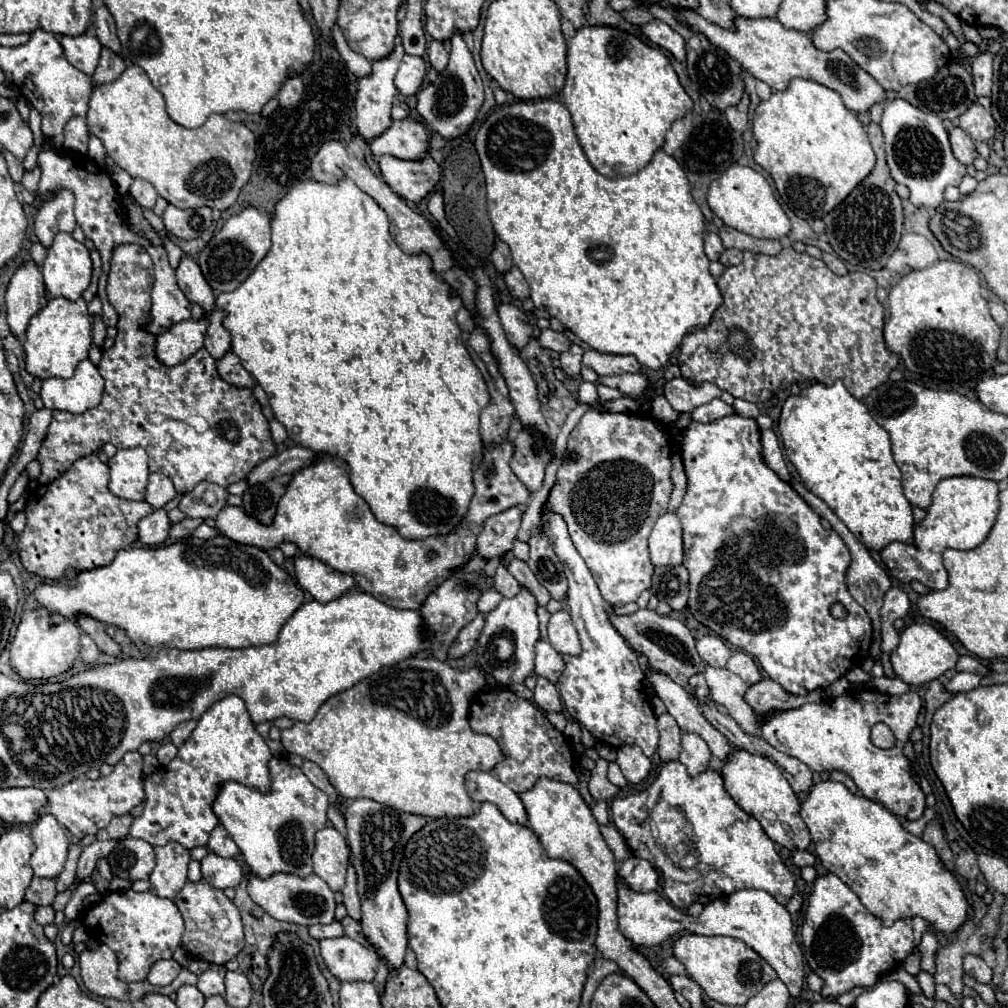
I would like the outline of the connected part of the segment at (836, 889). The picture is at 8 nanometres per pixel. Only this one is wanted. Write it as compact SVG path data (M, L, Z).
M828 872L816 878L808 898L802 946L808 966L824 980L822 996L836 998L854 986L872 986L888 970L902 966L914 950L914 938L910 920L900 918L892 926L884 926L836 874Z

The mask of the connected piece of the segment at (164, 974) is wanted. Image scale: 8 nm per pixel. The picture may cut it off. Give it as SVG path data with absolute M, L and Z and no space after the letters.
M160 960L152 966L148 974L148 982L152 986L168 986L180 972L180 964L174 960Z

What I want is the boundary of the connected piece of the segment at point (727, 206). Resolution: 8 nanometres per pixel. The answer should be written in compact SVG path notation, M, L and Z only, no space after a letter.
M732 164L720 178L716 178L708 188L708 204L724 224L736 230L744 230L754 238L782 238L790 232L790 220L774 198L772 186L760 172L752 170L750 166Z

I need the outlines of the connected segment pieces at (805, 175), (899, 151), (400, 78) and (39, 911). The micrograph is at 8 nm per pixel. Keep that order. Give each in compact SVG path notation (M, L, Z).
M794 78L786 90L758 104L752 132L756 140L754 160L776 184L780 198L804 220L822 218L838 206L876 164L858 116L848 110L838 92L804 78Z
M894 98L894 100L884 104L880 128L882 128L884 140L886 140L886 160L888 160L892 178L898 184L906 184L910 188L910 202L912 204L922 206L922 208L940 206L940 202L944 200L944 188L948 184L960 184L962 178L966 176L966 166L954 158L950 142L948 142L948 130L936 114L926 114L920 108L912 106L910 102L906 102L902 98Z
M406 54L400 62L398 74L396 74L396 88L404 96L414 96L418 88L422 86L426 76L426 62L420 56L410 56Z
M38 906L34 910L34 920L40 924L40 926L46 926L46 924L52 924L54 922L54 910L50 906Z

